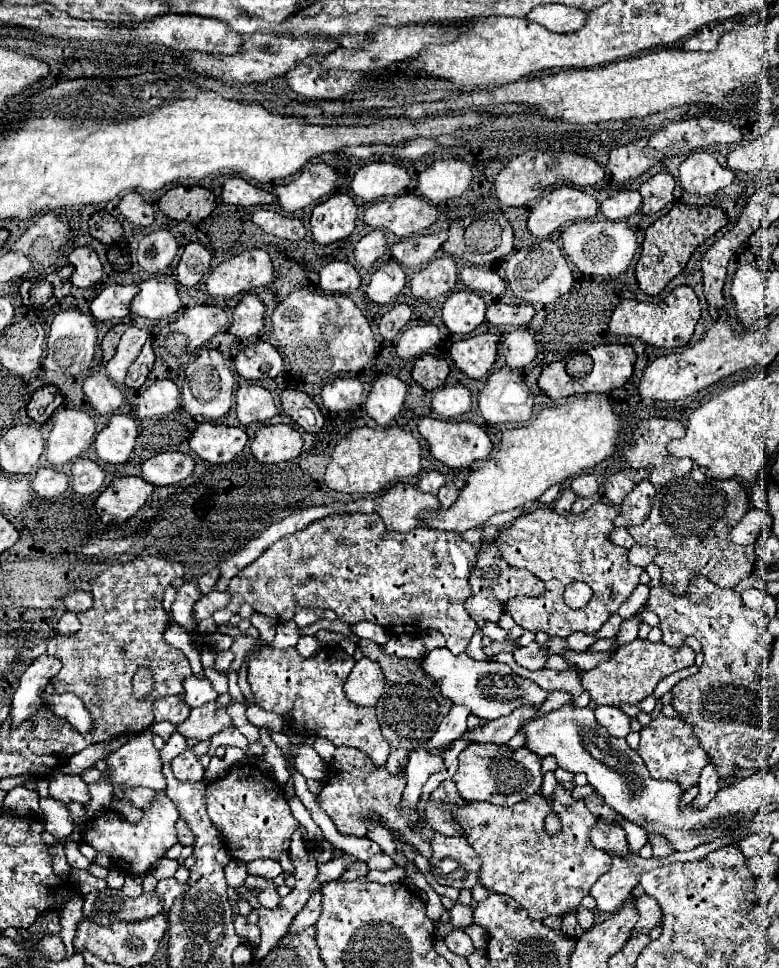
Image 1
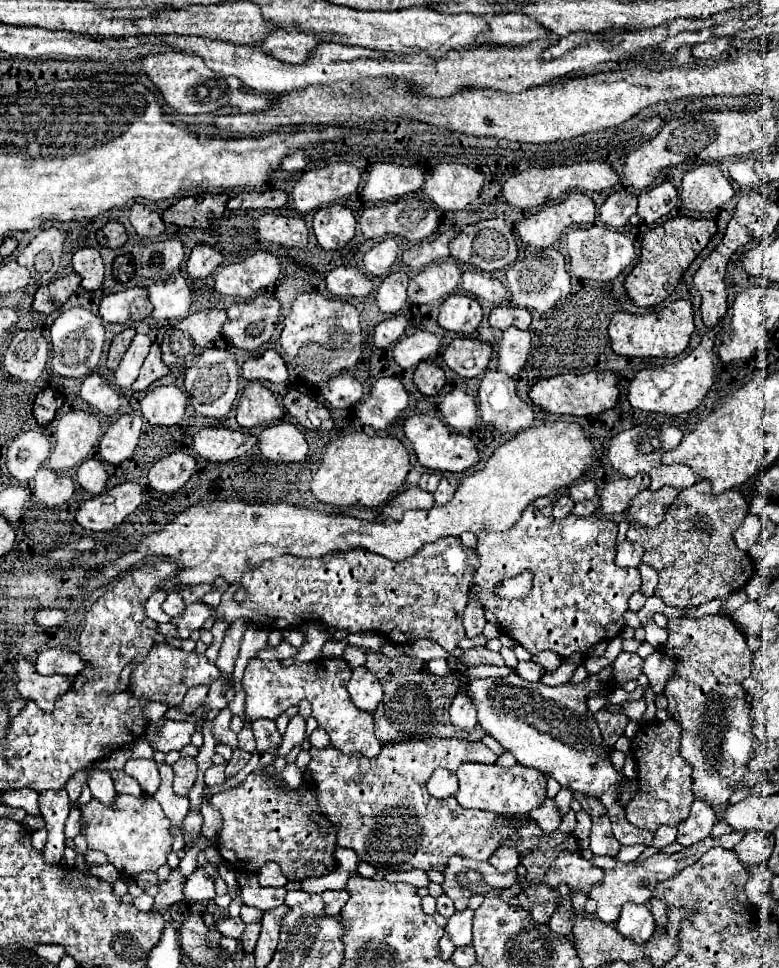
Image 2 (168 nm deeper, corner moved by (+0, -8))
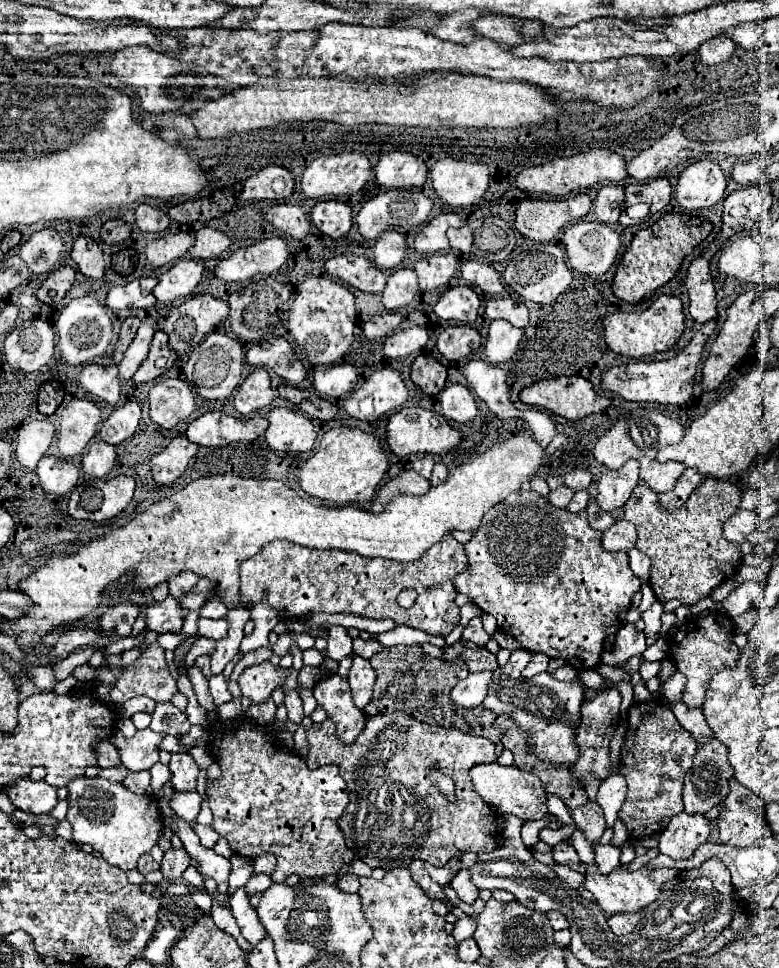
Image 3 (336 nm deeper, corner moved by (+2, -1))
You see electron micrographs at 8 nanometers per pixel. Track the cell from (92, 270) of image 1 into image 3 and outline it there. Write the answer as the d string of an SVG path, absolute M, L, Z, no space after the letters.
M80 236L76 238L72 246L72 260L76 262L78 270L86 278L102 278L104 274L104 258L100 246L90 238L90 236Z

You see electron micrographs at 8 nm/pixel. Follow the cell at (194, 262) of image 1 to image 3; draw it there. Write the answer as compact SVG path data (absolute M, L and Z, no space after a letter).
M202 228L196 232L196 244L188 250L194 260L212 260L220 258L230 248L230 240L224 232L214 228Z

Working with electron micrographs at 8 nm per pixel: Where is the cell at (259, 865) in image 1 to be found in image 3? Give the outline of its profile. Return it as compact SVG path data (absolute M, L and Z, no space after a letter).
M262 854L260 858L254 860L254 876L258 876L258 874L272 876L274 868L276 868L276 858L272 854Z

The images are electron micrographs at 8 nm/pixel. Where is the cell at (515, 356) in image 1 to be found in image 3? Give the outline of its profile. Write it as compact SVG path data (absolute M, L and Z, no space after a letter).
M494 320L490 324L488 338L486 338L486 358L488 358L488 362L492 362L492 364L508 362L518 350L522 334L524 334L522 328L516 328L506 320Z

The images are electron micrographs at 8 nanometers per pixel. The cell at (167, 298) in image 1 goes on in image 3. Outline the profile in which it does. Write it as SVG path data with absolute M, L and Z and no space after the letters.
M180 260L162 276L158 276L158 284L154 286L154 296L158 302L174 302L180 298L188 298L202 278L204 266L194 260Z

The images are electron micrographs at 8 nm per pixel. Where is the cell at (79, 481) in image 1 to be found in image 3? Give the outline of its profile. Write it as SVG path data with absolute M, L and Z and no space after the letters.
M92 442L88 452L82 456L82 470L94 478L106 478L114 466L114 446L100 442Z

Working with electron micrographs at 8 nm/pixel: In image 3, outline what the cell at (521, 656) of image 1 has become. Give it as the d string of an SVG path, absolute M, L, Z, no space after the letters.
M534 654L532 660L528 662L528 666L522 670L522 676L524 678L530 678L530 676L536 676L540 672L546 672L548 662L550 662L550 658L546 654Z

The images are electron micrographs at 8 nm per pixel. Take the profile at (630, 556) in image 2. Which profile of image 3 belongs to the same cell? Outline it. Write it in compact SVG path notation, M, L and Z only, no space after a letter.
M618 520L602 532L602 546L610 552L628 552L636 544L636 528L626 520Z

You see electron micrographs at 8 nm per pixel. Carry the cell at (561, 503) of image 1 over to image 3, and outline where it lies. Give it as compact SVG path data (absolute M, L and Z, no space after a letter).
M558 486L556 490L552 490L552 492L550 492L548 500L550 500L550 504L552 504L552 506L566 508L566 506L568 506L568 502L572 500L572 496L574 496L574 490L572 490L572 488L568 488L568 486Z

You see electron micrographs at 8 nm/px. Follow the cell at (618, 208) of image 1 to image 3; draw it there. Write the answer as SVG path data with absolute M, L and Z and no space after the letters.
M622 184L602 186L594 200L594 212L598 220L606 224L616 224L622 210L624 210L624 186Z

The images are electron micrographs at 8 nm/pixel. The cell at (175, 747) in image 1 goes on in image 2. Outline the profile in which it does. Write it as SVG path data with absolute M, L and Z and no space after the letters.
M162 763L160 765L160 777L162 777L162 785L160 789L154 793L154 799L160 803L160 807L164 809L166 817L172 823L172 851L180 851L184 847L184 835L182 835L182 821L190 811L190 801L186 797L178 797L172 791L172 767Z

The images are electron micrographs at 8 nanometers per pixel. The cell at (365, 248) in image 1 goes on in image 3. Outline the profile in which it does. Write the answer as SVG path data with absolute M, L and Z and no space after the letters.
M390 230L384 232L374 246L374 262L380 268L394 268L406 256L406 240L402 234Z

